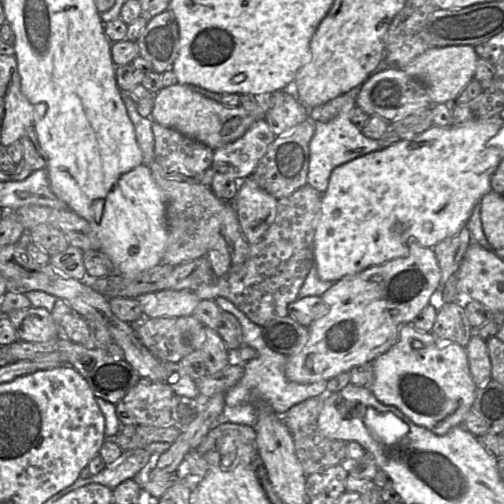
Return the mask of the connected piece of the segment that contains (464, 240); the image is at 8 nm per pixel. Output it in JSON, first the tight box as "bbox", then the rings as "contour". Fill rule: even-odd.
{"bbox":[433,226,471,286],"contour":[[[464,226],[457,234],[433,247],[441,268],[441,286],[458,271],[471,243],[470,231],[467,226]]]}

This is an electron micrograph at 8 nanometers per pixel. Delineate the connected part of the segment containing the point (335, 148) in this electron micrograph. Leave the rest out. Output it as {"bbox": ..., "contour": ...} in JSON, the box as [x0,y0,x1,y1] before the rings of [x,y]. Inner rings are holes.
{"bbox":[307,87,381,193],"contour":[[[355,87],[347,92],[347,102],[339,114],[328,122],[314,123],[315,132],[309,143],[309,169],[307,184],[317,189],[320,193],[327,190],[329,177],[336,167],[368,153],[381,149],[379,140],[364,136],[350,119],[352,109],[356,106],[356,96],[360,87]]]}

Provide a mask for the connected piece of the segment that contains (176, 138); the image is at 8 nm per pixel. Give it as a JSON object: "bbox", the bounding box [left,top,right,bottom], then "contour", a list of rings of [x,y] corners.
{"bbox":[152,122,214,183],"contour":[[[156,122],[152,123],[152,132],[155,143],[155,161],[161,166],[163,174],[170,179],[199,183],[204,172],[211,168],[214,150],[183,135],[174,128],[166,127]]]}

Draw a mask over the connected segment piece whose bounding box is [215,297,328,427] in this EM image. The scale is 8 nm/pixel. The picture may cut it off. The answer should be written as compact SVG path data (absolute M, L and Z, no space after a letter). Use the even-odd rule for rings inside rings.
M217 297L216 304L222 311L233 314L239 321L243 331L243 344L254 348L258 356L243 364L244 374L242 378L225 393L225 405L221 421L229 421L235 424L254 426L257 421L256 402L265 400L277 414L283 414L292 406L305 401L308 398L326 395L327 380L309 384L300 384L290 381L285 375L287 356L270 348L266 343L263 328L251 321L247 315L238 309L229 299Z

